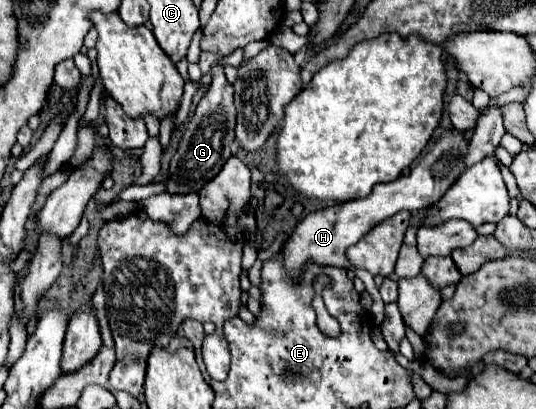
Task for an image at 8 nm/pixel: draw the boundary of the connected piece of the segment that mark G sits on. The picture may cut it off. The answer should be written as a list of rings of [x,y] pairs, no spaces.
[[[215,63],[211,67],[211,83],[203,99],[199,101],[195,115],[187,123],[187,129],[181,137],[177,153],[171,159],[169,177],[165,193],[169,195],[187,195],[199,193],[225,165],[225,161],[233,155],[231,145],[235,139],[235,105],[233,105],[233,85],[225,79],[223,67]]]

